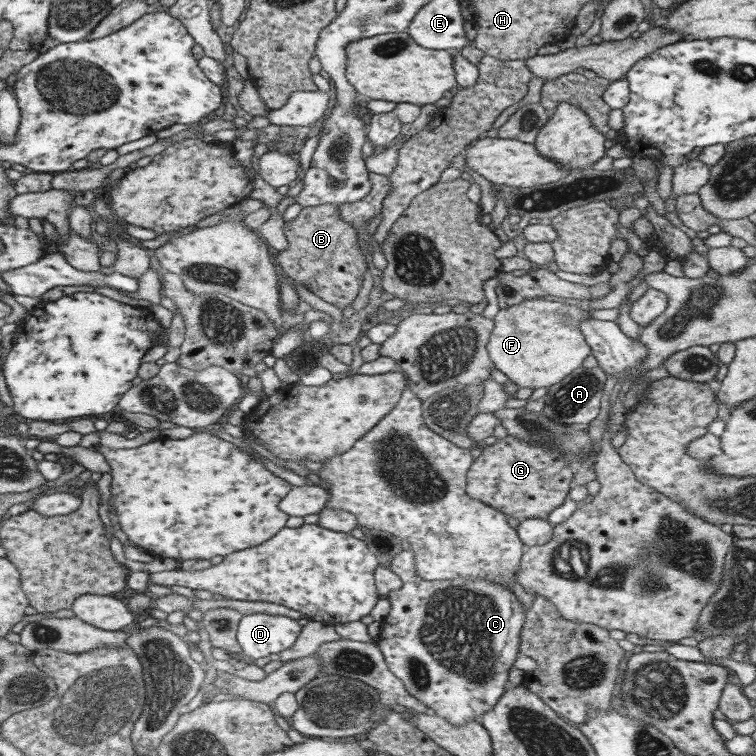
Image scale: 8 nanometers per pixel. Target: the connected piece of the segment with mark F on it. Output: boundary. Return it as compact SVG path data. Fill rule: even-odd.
M526 299L520 304L500 309L493 318L494 330L487 344L495 368L506 374L518 388L536 389L550 387L582 367L586 357L591 354L590 345L562 344L562 336L558 336L558 332L562 332L562 326L568 324L568 318L562 316L566 312L570 312L570 318L574 318L574 322L591 317L589 312L578 312L574 306L566 306L566 302L543 299ZM532 322L536 322L534 334L540 336L540 342L532 342ZM548 334L552 336L552 340L548 340Z

